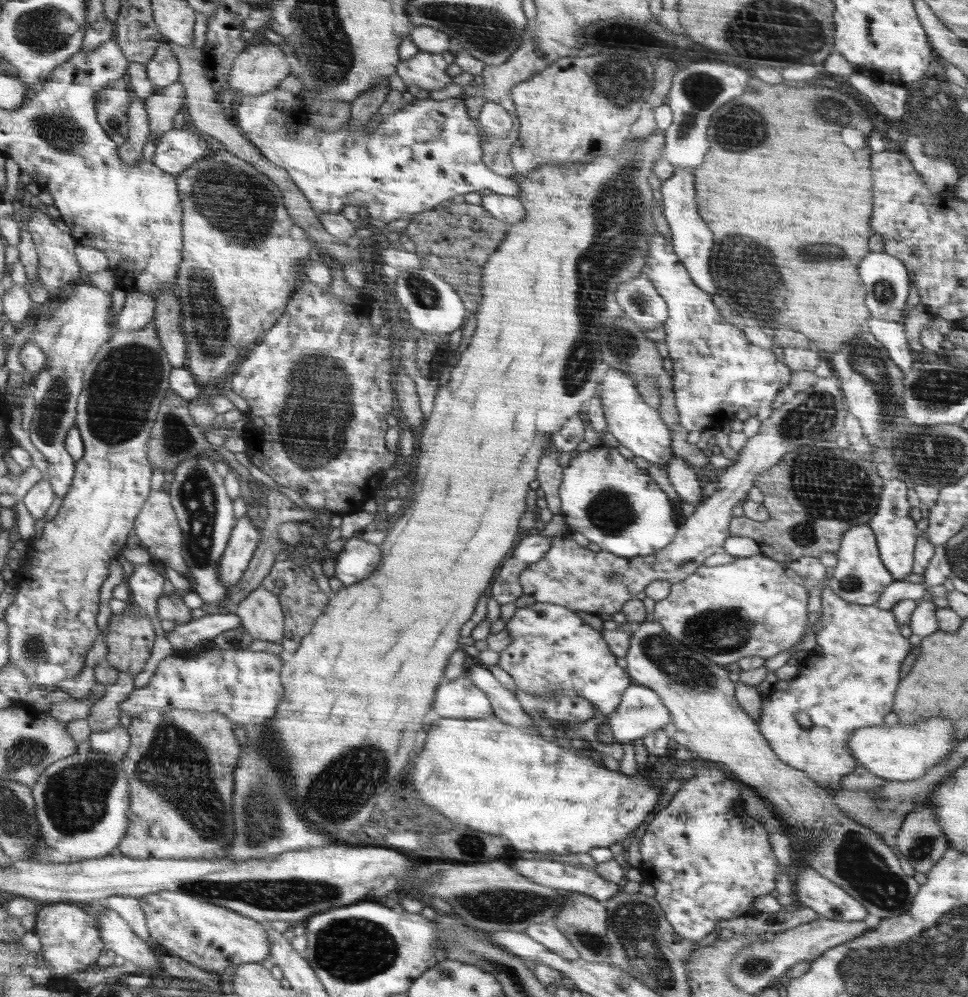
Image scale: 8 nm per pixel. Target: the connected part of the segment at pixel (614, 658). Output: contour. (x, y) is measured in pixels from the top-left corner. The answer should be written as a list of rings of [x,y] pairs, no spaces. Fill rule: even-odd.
[[[535,602],[532,606],[518,608],[515,612],[505,628],[510,633],[512,642],[500,652],[497,665],[512,675],[519,690],[540,698],[550,698],[552,694],[566,690],[592,702],[599,715],[616,711],[616,707],[623,701],[624,692],[632,686],[635,679],[628,674],[628,669],[620,666],[620,655],[610,651],[610,646],[602,637],[602,630],[596,630],[596,626],[584,622],[584,614],[577,614],[576,611],[556,604]]]

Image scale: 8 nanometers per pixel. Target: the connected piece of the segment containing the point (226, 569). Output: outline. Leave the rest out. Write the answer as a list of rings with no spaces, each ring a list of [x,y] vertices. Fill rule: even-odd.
[[[247,514],[244,515],[237,521],[227,554],[224,554],[220,562],[220,577],[228,588],[234,588],[247,573],[248,565],[255,556],[254,550],[258,548],[258,540],[258,528],[252,524]]]

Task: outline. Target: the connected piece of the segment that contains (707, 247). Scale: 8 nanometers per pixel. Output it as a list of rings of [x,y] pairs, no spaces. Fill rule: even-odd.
[[[675,170],[668,180],[661,184],[657,184],[658,189],[662,193],[664,204],[663,214],[670,227],[670,234],[672,234],[672,246],[676,256],[680,262],[686,267],[688,274],[694,281],[694,284],[700,290],[708,294],[718,293],[718,287],[714,284],[712,276],[710,276],[710,252],[714,246],[712,240],[712,232],[706,226],[706,222],[698,216],[698,198],[695,193],[695,178],[692,172],[684,172],[684,170]]]

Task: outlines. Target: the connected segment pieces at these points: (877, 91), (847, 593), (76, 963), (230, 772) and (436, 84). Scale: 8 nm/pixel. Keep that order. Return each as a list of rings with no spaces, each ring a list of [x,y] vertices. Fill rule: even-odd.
[[[853,72],[848,77],[848,82],[852,84],[860,94],[864,94],[867,100],[874,104],[874,108],[890,120],[896,122],[904,118],[906,112],[906,102],[909,91],[906,85],[888,87],[886,82],[876,82],[870,76],[864,76]]]
[[[869,523],[858,524],[844,533],[842,544],[835,555],[838,563],[830,571],[828,584],[832,591],[846,602],[864,606],[874,605],[884,589],[896,580],[880,558],[878,539]]]
[[[61,902],[49,904],[37,913],[37,926],[34,928],[42,942],[44,958],[50,962],[57,979],[71,979],[90,966],[98,964],[106,954],[106,941],[102,939],[100,919],[80,908],[78,904]]]
[[[173,708],[166,712],[164,710],[146,711],[139,717],[133,718],[129,728],[132,734],[132,747],[123,760],[124,768],[128,772],[128,780],[130,780],[132,808],[129,811],[128,833],[118,849],[119,854],[140,859],[224,859],[227,855],[226,846],[231,846],[230,842],[234,840],[234,816],[230,816],[234,812],[234,806],[232,806],[232,802],[234,802],[234,772],[238,768],[238,760],[240,760],[240,752],[243,747],[236,736],[235,722],[228,715],[218,713],[218,711],[198,713],[198,711]]]
[[[450,50],[443,53],[418,51],[408,60],[399,62],[396,74],[402,78],[406,85],[418,85],[424,90],[440,90],[450,84],[450,76],[446,68],[454,62]]]

